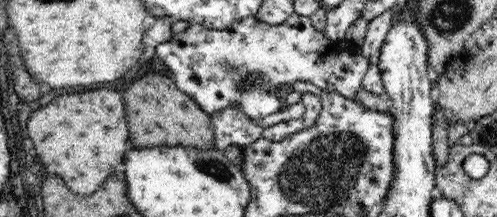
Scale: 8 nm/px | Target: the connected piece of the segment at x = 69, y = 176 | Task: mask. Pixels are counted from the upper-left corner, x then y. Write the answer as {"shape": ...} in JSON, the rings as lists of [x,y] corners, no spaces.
{"shape":[[[106,88],[68,94],[66,104],[58,98],[36,110],[28,120],[28,132],[32,140],[36,140],[38,152],[48,160],[44,166],[62,176],[68,188],[81,195],[98,190],[104,180],[122,166],[122,158],[128,150],[128,122],[124,118],[122,94]]]}

